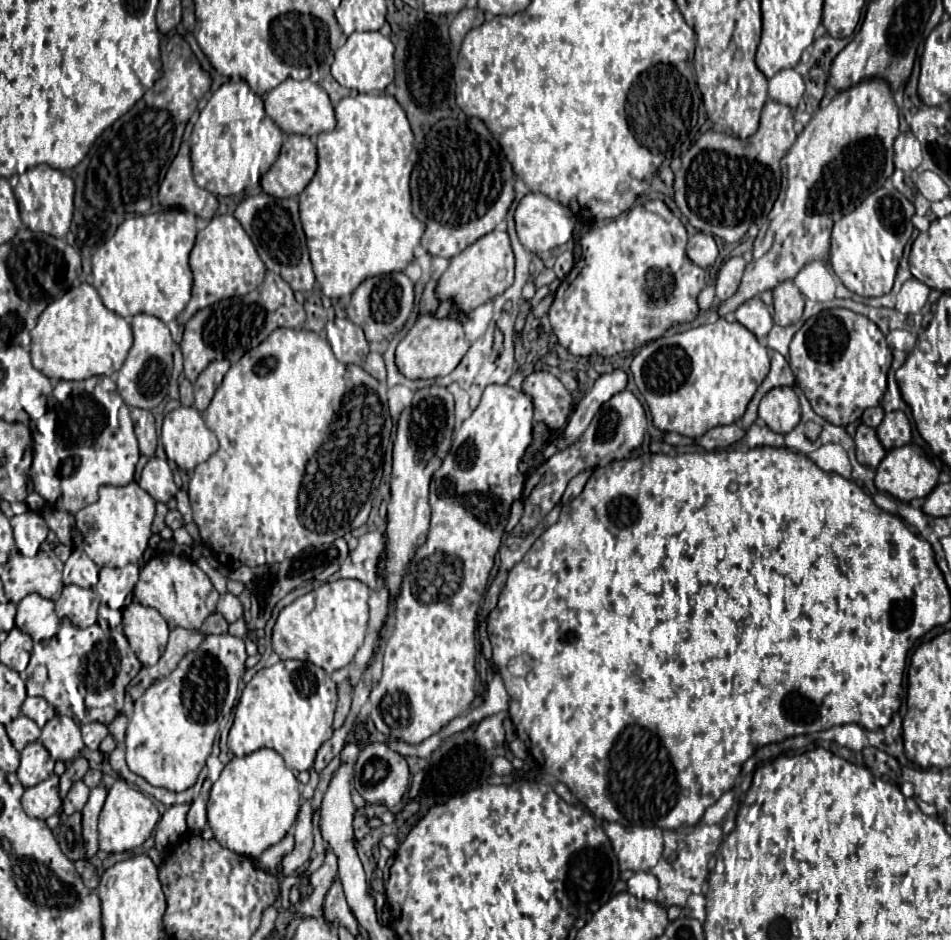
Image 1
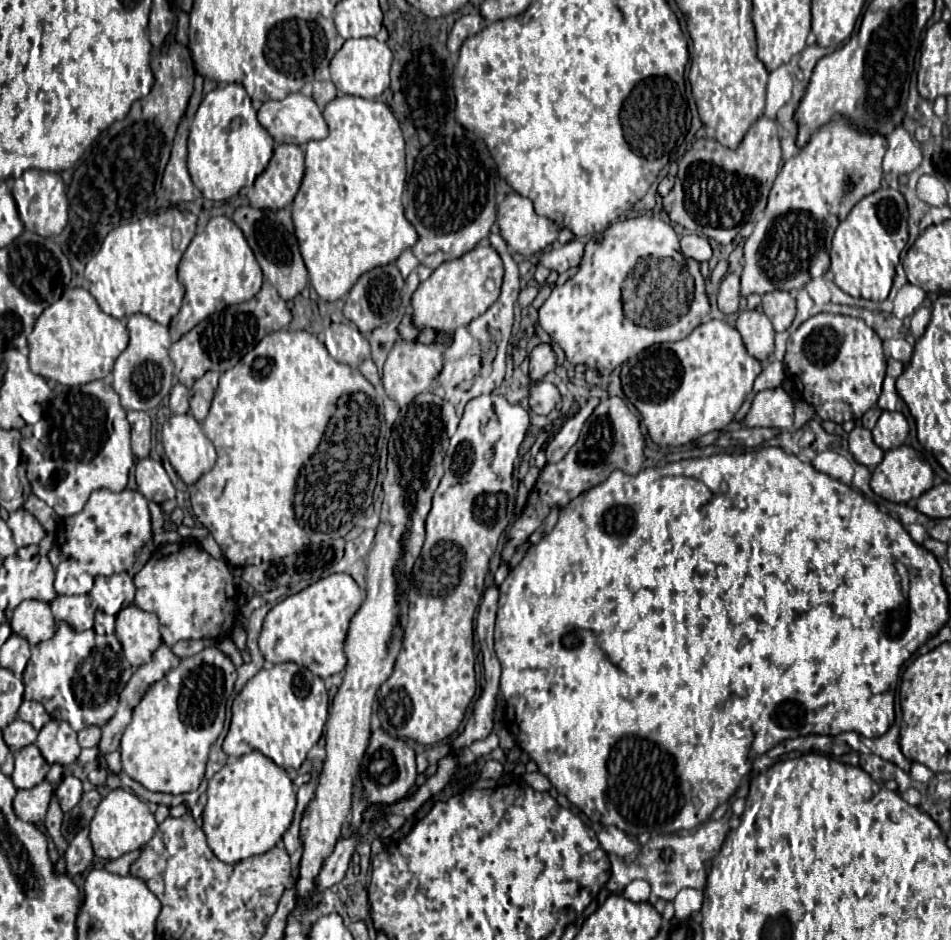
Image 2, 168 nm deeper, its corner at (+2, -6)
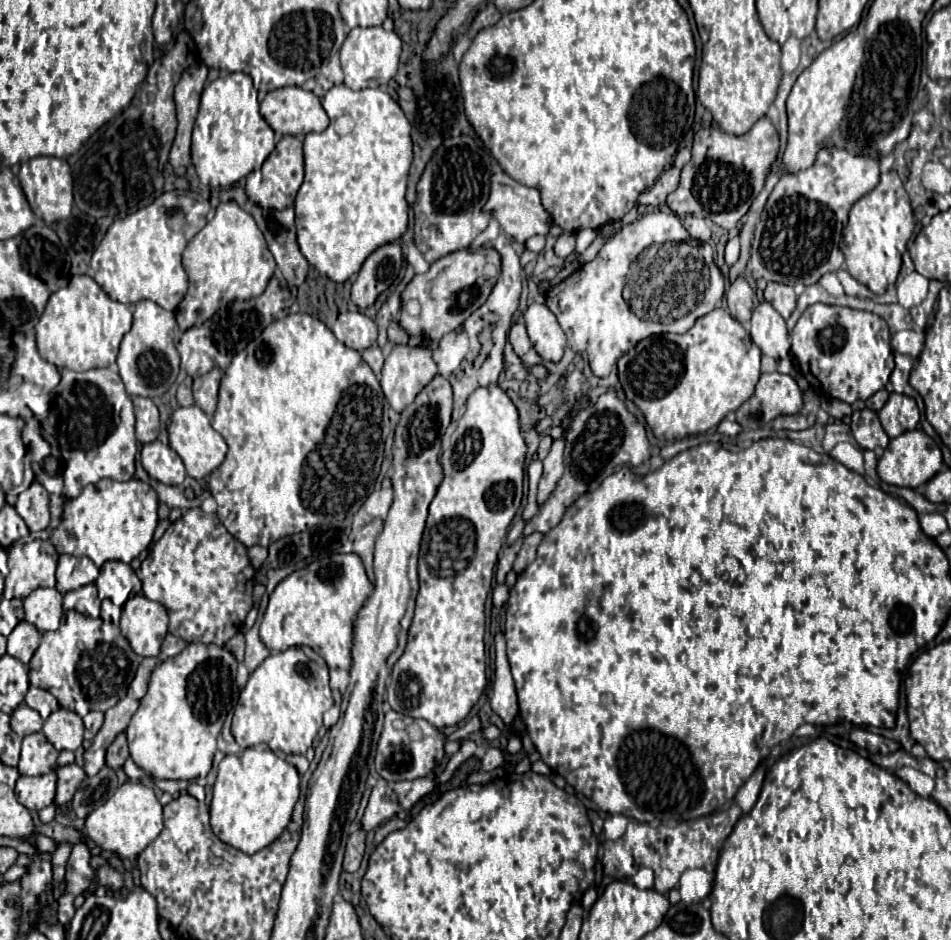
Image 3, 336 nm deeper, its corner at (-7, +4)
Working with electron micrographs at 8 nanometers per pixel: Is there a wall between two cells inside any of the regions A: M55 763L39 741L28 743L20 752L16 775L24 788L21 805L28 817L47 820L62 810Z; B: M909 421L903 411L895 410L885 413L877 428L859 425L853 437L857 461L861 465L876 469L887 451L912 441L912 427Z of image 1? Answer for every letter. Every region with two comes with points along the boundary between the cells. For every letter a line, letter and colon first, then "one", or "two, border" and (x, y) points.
A: two, border (53, 772), (43, 780), (24, 788)
B: two, border (876, 428), (876, 437), (887, 450)

